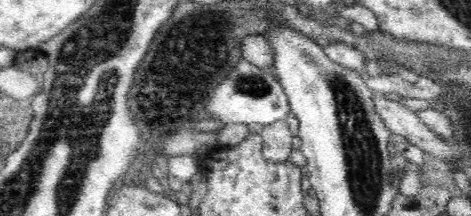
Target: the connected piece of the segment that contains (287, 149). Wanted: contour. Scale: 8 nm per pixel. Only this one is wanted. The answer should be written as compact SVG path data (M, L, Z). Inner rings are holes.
M279 120L262 128L262 153L275 164L287 162L291 158L293 134L286 120Z

